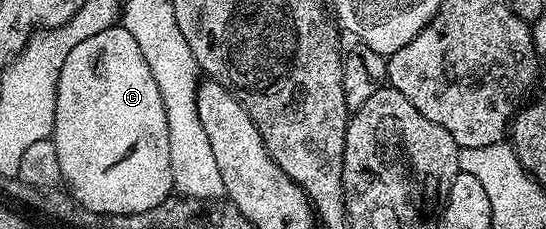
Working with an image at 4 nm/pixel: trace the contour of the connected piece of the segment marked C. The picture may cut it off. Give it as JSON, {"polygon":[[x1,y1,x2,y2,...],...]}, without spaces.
{"polygon":[[115,24,109,26,104,32,96,32,96,36,88,36,88,40,76,44,68,60,64,60,64,68,60,68,60,80,56,92,56,120,54,121,53,140,56,144,56,156,62,158,62,171,64,180,70,182,74,194,86,202,86,206,94,206,94,210,146,210,146,206,154,206,158,198,166,194,166,186,170,186,170,166,166,166,166,153,168,152,168,116,164,116,164,100,160,100,160,88,156,88,156,80,152,76,152,68,148,68,148,60,140,52,140,44,132,32,128,32]]}

